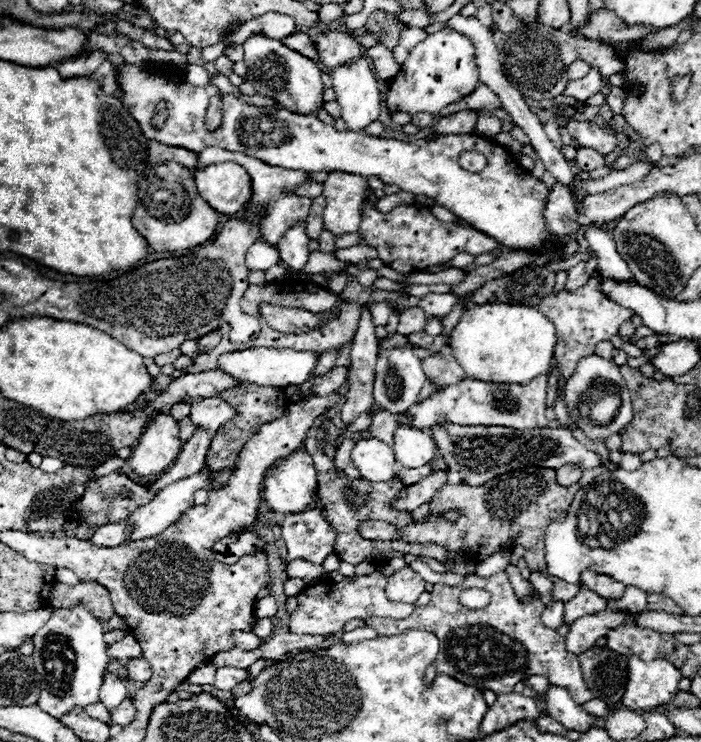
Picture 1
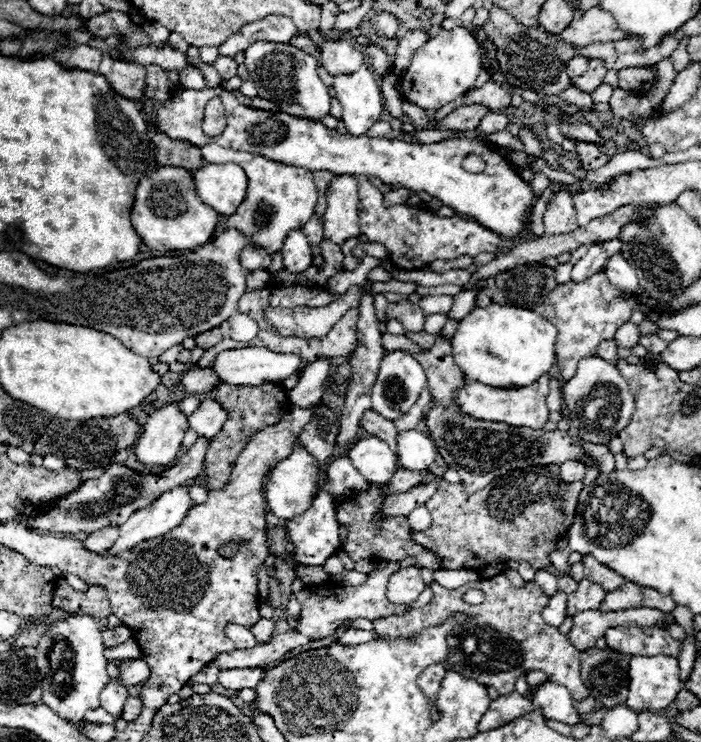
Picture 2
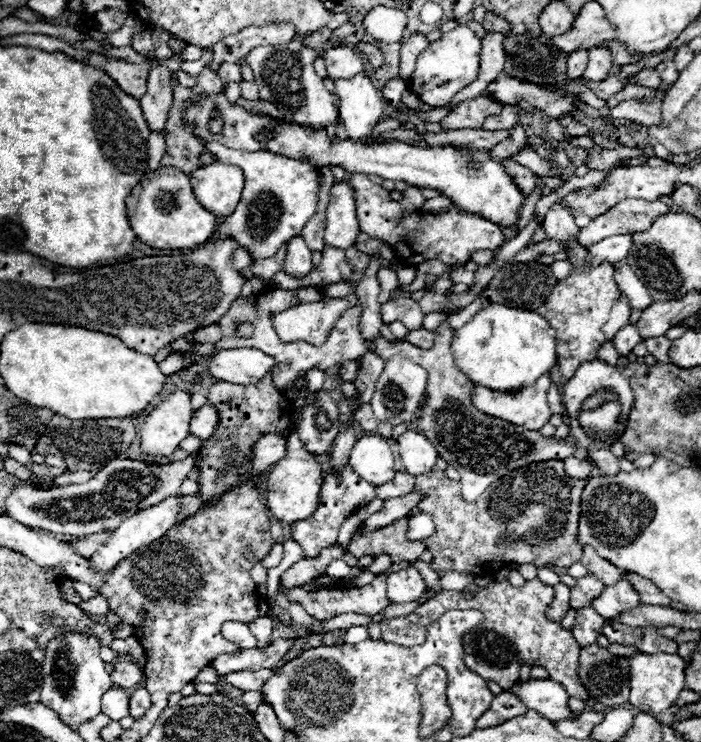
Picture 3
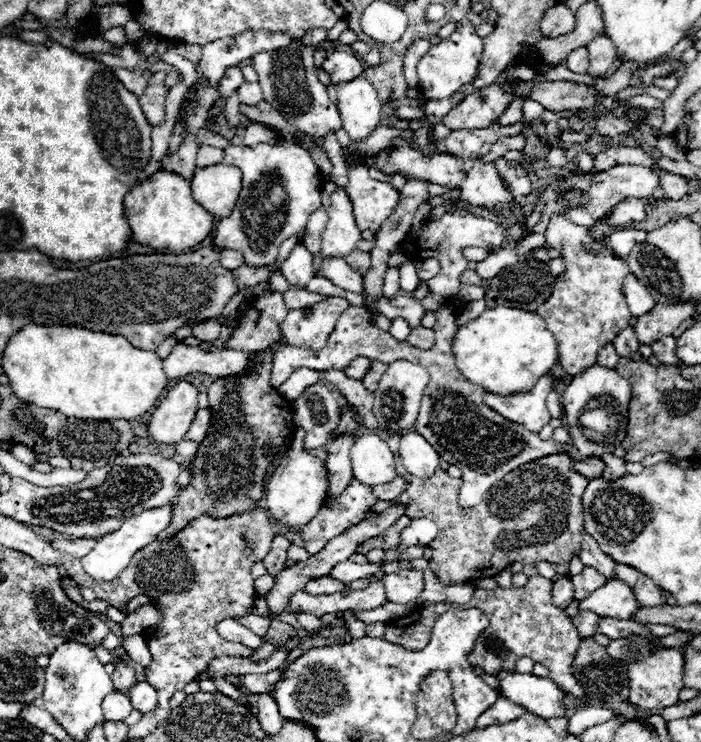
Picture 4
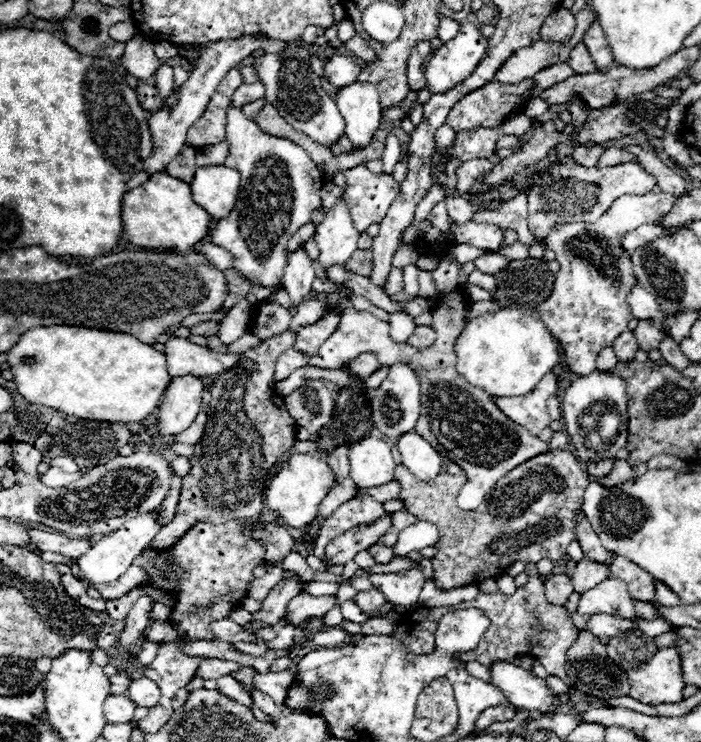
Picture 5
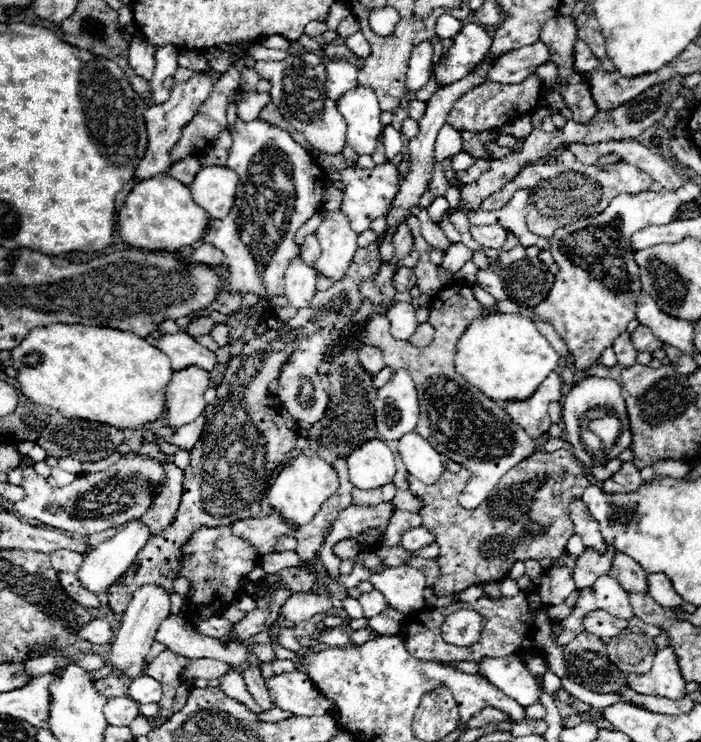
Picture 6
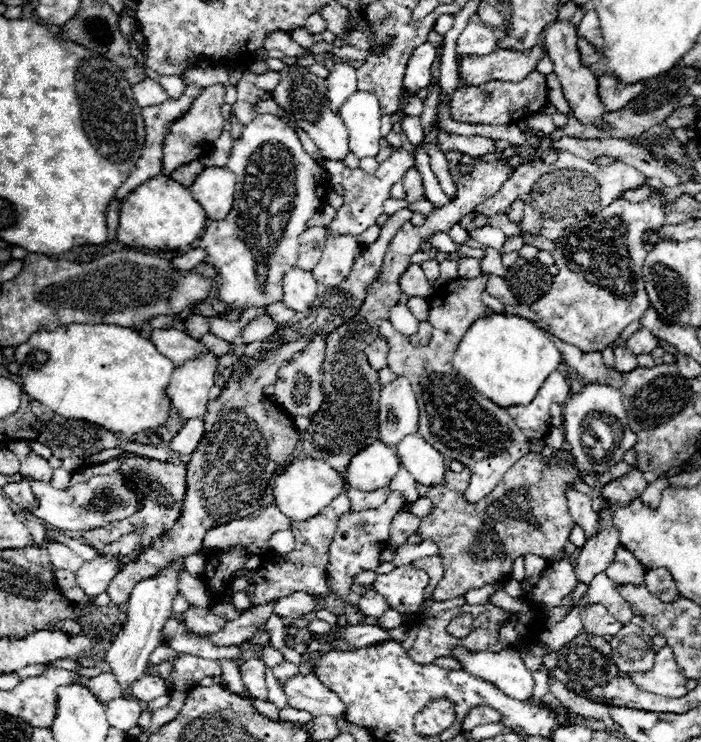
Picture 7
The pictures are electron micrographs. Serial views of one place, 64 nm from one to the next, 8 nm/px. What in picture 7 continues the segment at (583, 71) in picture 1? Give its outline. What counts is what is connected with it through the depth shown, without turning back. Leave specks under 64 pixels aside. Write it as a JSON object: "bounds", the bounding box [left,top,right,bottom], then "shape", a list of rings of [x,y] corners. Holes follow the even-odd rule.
{"bounds":[578,38,602,66],"shape":[[[578,38],[578,50],[580,50],[580,56],[582,56],[582,62],[586,64],[586,66],[592,66],[592,64],[596,64],[600,58],[602,58],[602,52],[598,52],[588,40],[584,40],[584,38]]]}

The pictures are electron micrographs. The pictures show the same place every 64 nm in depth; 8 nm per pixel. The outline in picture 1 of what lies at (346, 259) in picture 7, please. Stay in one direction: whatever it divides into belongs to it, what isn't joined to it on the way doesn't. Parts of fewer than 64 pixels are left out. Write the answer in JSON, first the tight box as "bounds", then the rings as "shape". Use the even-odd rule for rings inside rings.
{"bounds":[322,172,368,238],"shape":[[[330,172],[328,174],[328,180],[324,182],[324,192],[322,192],[322,196],[326,196],[324,228],[330,230],[334,238],[338,238],[342,234],[358,232],[358,228],[360,228],[360,214],[362,214],[362,202],[366,198],[366,194],[364,194],[366,186],[368,186],[368,182],[366,182],[364,176],[346,174],[346,172]]]}

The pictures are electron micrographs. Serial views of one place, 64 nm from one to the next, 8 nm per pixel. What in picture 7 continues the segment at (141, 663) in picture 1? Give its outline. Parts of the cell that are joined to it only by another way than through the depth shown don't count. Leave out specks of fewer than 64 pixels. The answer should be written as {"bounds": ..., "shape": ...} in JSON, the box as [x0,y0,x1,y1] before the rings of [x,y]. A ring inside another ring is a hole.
{"bounds":[88,672,120,702],"shape":[[[102,672],[100,676],[94,676],[90,682],[88,682],[88,688],[92,690],[92,694],[102,702],[110,702],[114,698],[120,696],[120,686],[116,682],[116,678],[108,672]]]}

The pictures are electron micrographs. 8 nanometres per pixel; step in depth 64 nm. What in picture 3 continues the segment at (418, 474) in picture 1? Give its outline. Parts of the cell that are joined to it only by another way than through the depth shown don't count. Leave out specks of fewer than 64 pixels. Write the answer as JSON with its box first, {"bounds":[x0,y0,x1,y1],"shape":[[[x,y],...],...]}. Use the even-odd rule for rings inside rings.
{"bounds":[376,472,414,500],"shape":[[[398,472],[394,482],[386,482],[386,486],[376,486],[376,496],[382,500],[390,500],[396,496],[406,496],[414,488],[414,476],[408,472]]]}

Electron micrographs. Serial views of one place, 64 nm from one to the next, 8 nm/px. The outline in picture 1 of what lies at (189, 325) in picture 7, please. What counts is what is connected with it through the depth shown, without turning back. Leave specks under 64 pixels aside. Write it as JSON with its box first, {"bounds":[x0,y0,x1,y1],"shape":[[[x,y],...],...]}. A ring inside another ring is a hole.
{"bounds":[196,330,222,352],"shape":[[[214,330],[214,332],[204,334],[202,338],[198,338],[198,340],[196,340],[196,346],[198,346],[200,352],[210,352],[210,350],[220,342],[220,338],[222,338],[220,330]]]}

